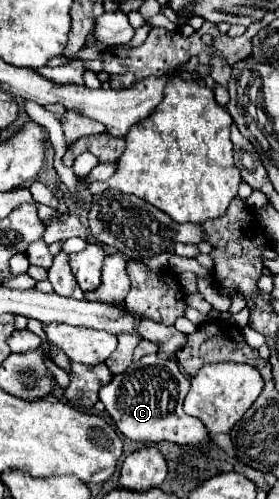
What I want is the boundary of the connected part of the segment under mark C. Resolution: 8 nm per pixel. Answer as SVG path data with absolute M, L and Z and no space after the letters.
M146 355L132 361L130 367L114 375L112 383L100 389L100 401L112 417L118 431L138 443L162 443L170 441L176 445L208 445L210 435L206 427L184 413L182 403L188 393L190 379L180 371L174 359L160 359L158 355Z

